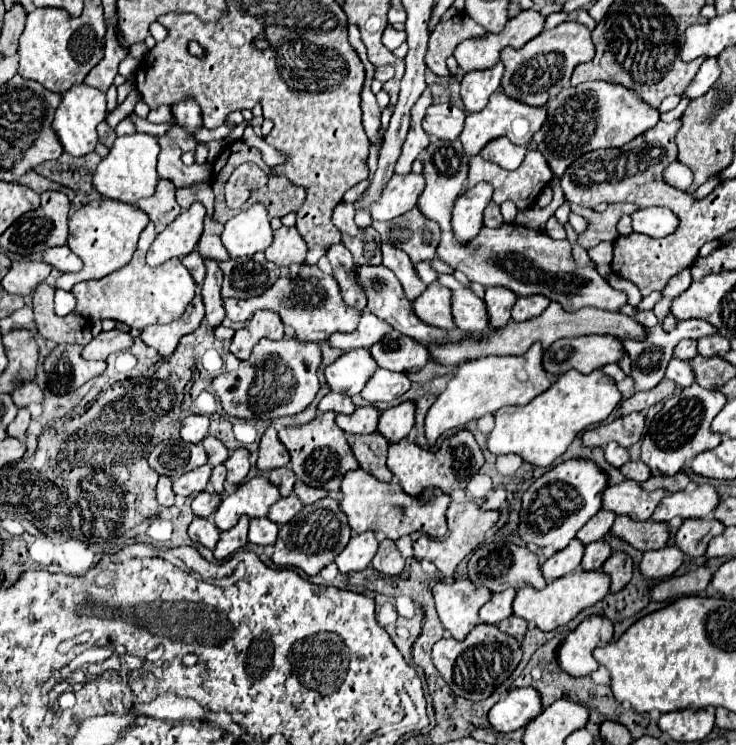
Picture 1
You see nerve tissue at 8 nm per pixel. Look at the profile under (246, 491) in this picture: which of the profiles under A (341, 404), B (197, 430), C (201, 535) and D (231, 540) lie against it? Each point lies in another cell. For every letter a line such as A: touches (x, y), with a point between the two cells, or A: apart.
A: apart
B: apart
C: touches (214, 524)
D: touches (235, 523)

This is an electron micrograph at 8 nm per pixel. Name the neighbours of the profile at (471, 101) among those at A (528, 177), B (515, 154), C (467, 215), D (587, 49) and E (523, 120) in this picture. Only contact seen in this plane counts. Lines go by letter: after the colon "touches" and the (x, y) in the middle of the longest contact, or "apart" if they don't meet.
A: apart
B: apart
C: apart
D: touches (502, 74)
E: touches (485, 105)

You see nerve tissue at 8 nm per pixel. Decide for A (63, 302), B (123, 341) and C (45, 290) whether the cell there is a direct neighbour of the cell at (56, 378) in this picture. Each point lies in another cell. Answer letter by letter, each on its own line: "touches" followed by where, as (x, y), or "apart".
A: apart
B: touches (87, 359)
C: touches (68, 343)

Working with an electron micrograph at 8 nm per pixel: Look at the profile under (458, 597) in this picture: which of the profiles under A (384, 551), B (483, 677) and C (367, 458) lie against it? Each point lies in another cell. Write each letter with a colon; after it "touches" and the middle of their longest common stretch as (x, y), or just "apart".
A: apart
B: touches (466, 634)
C: apart

